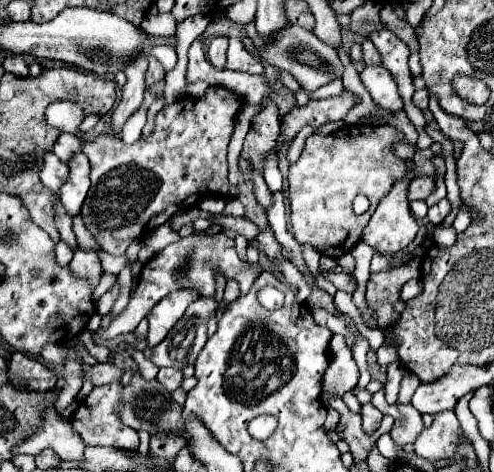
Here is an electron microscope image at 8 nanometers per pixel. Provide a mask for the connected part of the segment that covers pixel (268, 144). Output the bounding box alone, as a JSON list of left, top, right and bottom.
[242,100,280,172]

